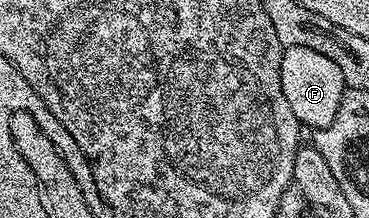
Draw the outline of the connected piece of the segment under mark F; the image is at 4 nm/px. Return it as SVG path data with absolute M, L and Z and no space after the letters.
M290 46L284 50L279 76L286 101L301 126L312 127L314 131L328 128L348 87L341 66L308 46Z

